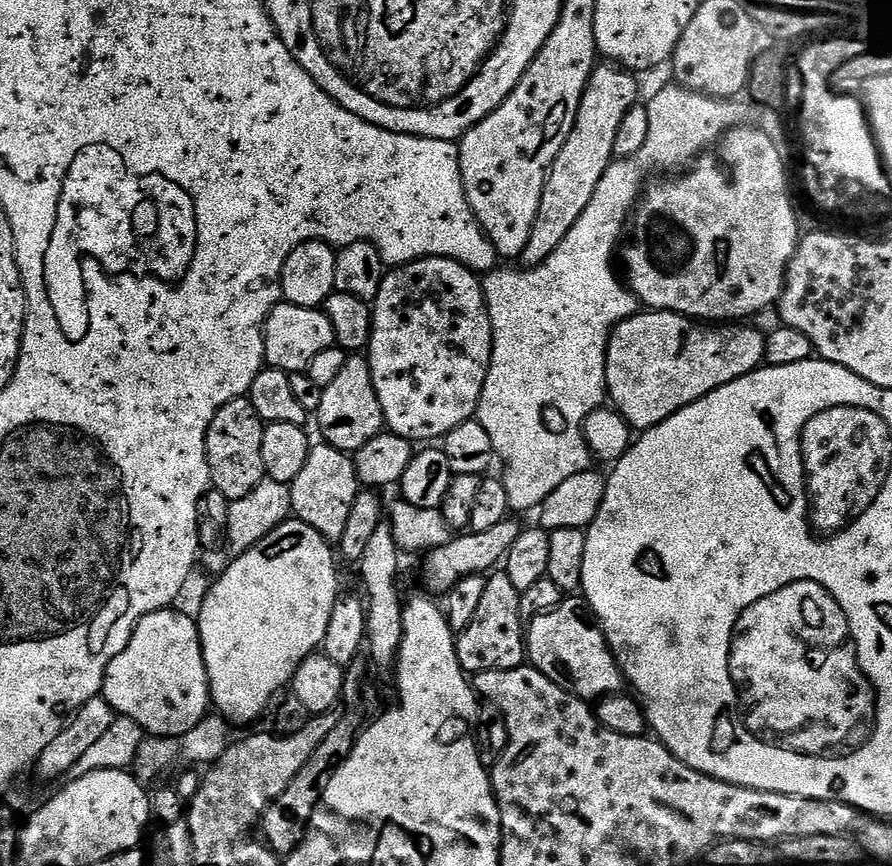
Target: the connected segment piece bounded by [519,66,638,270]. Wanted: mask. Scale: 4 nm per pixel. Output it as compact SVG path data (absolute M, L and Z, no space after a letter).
M598 66L593 70L588 85L584 87L574 126L562 150L558 150L558 158L554 158L548 171L546 186L542 190L542 202L538 204L538 218L534 218L534 230L530 230L526 250L522 250L519 257L525 269L531 270L537 268L542 262L546 262L546 258L550 258L550 254L554 254L554 250L562 246L574 222L582 218L582 210L590 206L590 198L594 198L594 190L598 190L598 182L602 182L602 174L606 174L606 170L614 162L614 138L618 135L618 126L622 126L622 118L626 118L628 111L638 103L636 80L637 77L633 73L619 66Z

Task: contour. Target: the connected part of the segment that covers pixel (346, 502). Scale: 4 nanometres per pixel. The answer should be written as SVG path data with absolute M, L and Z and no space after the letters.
M313 443L308 450L306 466L302 466L298 478L294 478L290 487L295 519L306 522L306 526L314 526L314 530L318 530L318 534L322 534L325 540L338 542L342 538L342 530L346 530L350 506L354 506L354 498L362 491L355 459L329 444Z

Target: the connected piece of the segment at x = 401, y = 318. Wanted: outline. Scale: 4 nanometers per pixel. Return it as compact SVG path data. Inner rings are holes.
M425 256L422 260L393 267L387 273L375 301L371 305L371 310L372 333L366 349L366 359L370 366L370 374L374 378L374 390L378 394L378 402L382 406L387 431L413 442L419 442L419 440L436 442L448 436L450 430L454 430L454 426L462 426L462 422L473 419L482 398L482 386L486 382L486 374L490 370L490 358L492 357L492 323L484 301L484 286L481 277L466 266L462 266L457 260L448 260L444 256Z

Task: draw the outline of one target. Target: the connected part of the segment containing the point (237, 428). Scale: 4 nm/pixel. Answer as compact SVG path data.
M247 398L226 402L226 406L222 406L214 414L214 422L210 422L206 454L211 487L221 492L230 502L246 498L246 494L250 494L250 490L254 490L266 478L262 462L262 434L265 427L264 419Z

